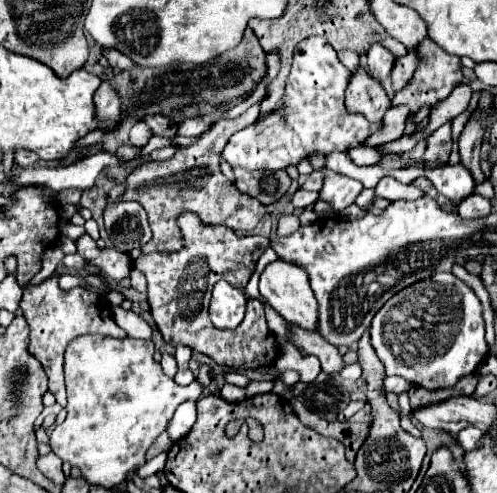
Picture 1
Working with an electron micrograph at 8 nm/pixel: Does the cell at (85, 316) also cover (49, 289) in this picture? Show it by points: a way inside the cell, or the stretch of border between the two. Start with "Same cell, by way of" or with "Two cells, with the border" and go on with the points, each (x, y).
Same cell, by way of (64, 307)

